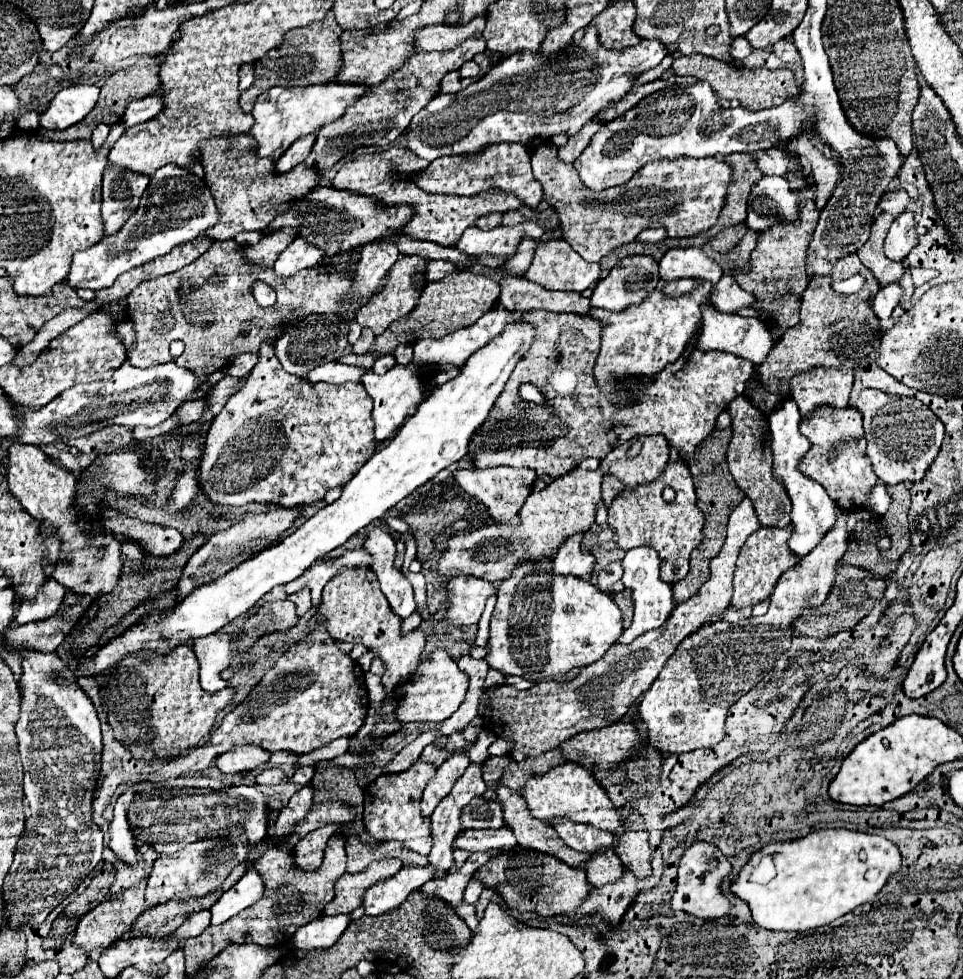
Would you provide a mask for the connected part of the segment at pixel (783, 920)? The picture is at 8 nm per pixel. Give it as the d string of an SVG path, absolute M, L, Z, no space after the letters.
M846 828L816 830L806 834L804 838L772 842L770 846L754 852L740 870L740 874L732 880L730 892L750 906L754 922L758 926L768 930L804 932L830 924L832 920L852 912L856 906L874 900L874 896L882 890L888 878L898 872L900 860L902 856L898 856L896 846L882 836L872 836Z

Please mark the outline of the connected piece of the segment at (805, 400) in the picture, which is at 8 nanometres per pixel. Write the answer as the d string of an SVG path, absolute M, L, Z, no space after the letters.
M812 368L790 378L790 394L800 408L800 414L806 416L822 404L846 408L852 382L852 370Z

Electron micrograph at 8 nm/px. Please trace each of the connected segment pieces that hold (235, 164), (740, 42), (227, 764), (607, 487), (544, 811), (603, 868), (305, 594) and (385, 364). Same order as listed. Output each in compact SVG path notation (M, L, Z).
M248 134L210 138L208 142L200 144L200 150L200 160L206 170L204 182L208 188L212 188L212 196L220 214L218 222L206 230L206 234L210 234L214 240L230 240L244 230L262 230L276 214L286 210L292 200L306 198L306 194L320 186L318 170L306 162L294 166L294 170L286 174L278 174L274 170L276 160L254 156L254 140Z
M734 38L732 40L732 46L730 46L730 56L734 58L734 60L744 60L746 56L750 56L750 52L752 52L752 46L746 42L746 38Z
M236 746L234 750L222 754L216 758L216 764L222 772L234 774L234 772L248 772L258 768L260 764L268 762L270 752L258 746Z
M608 475L602 480L602 499L605 506L608 508L612 503L612 500L618 495L622 490L623 483L620 479Z
M566 762L550 772L546 772L542 778L532 778L526 784L524 790L524 800L528 804L528 810L534 814L534 818L552 822L556 816L568 816L574 818L574 822L590 822L592 826L598 826L602 830L616 832L620 826L620 812L608 798L606 790L598 784L596 776L592 770L582 768L576 762Z
M612 848L608 850L598 850L594 856L590 856L590 860L584 864L588 882L596 888L608 884L608 882L616 882L616 878L622 876L624 866L620 862L620 858L614 854Z
M302 588L302 590L294 592L294 594L290 594L288 598L296 604L300 616L304 616L304 614L310 610L310 590L308 590L308 588Z
M382 356L382 358L378 358L376 362L374 362L374 366L372 366L372 370L376 372L376 374L386 374L392 366L396 364L396 360L394 360L394 356Z

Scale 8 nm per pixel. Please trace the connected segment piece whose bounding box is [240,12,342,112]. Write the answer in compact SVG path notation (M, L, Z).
M328 12L322 20L310 22L304 28L292 28L284 34L284 40L278 48L270 50L264 58L254 64L254 82L248 90L242 92L240 108L244 112L252 112L256 98L270 90L272 86L310 86L310 84L326 84L332 82L338 74L338 64L342 58L340 52L340 34L342 28L334 20L334 14Z

